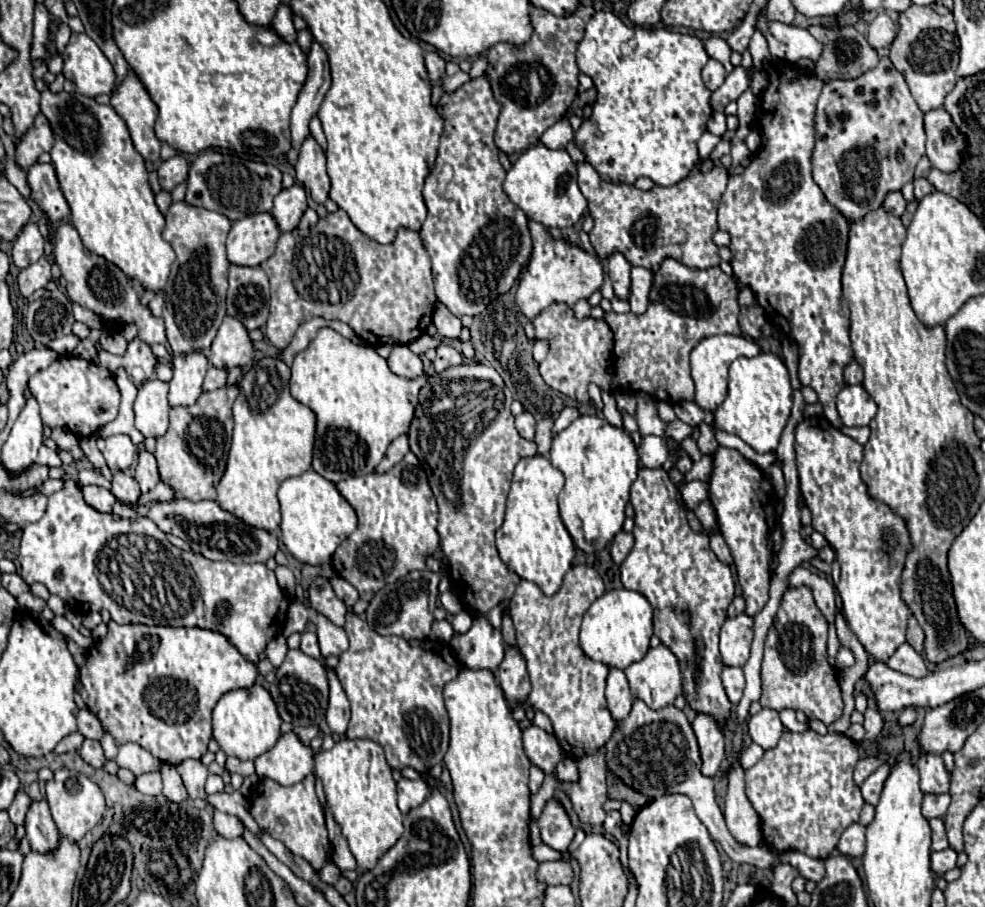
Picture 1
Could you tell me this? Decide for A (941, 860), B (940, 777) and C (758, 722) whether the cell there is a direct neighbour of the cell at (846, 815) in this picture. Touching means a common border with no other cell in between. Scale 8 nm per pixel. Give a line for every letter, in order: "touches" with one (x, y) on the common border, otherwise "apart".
A: apart
B: apart
C: touches (777, 742)

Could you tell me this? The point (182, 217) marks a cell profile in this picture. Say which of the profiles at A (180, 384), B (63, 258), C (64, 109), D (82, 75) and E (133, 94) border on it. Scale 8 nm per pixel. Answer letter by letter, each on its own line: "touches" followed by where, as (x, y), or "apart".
A: touches (188, 354)
B: touches (165, 331)
C: touches (171, 249)
D: apart
E: apart

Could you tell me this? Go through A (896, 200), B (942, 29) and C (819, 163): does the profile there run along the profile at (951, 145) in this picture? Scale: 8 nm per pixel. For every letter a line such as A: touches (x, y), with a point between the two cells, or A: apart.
A: apart
B: touches (933, 109)
C: touches (924, 132)

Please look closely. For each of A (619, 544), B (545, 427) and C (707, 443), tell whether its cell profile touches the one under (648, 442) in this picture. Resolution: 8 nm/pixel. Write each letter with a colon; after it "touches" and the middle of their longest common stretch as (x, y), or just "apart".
A: apart
B: apart
C: apart

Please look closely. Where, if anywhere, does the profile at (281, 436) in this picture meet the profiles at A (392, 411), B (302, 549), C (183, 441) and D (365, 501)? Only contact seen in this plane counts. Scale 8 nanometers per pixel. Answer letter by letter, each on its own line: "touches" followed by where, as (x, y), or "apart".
A: touches (309, 409)
B: touches (278, 489)
C: touches (230, 442)
D: apart

